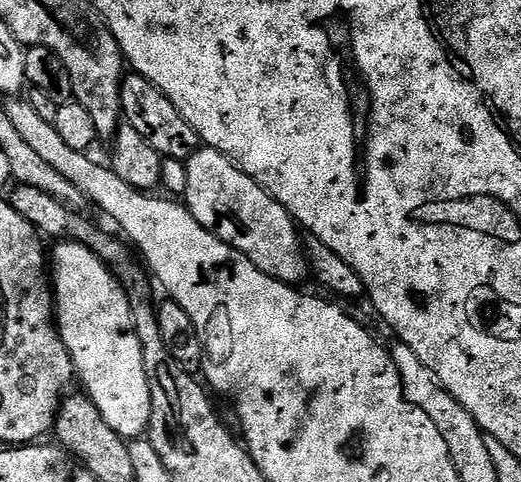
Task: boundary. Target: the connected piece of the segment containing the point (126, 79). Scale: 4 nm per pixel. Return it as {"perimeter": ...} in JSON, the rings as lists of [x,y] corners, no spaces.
{"perimeter":[[[129,71],[122,76],[121,111],[127,124],[135,127],[135,131],[139,131],[139,135],[143,135],[143,139],[147,139],[147,143],[151,143],[151,147],[155,147],[155,151],[159,151],[162,158],[170,157],[188,162],[191,154],[202,148],[201,136],[189,126],[187,119],[183,119],[183,115],[179,115],[175,103],[171,103],[171,99],[167,99],[167,95],[163,95],[163,91],[159,91],[159,87],[152,85],[143,75]]]}

